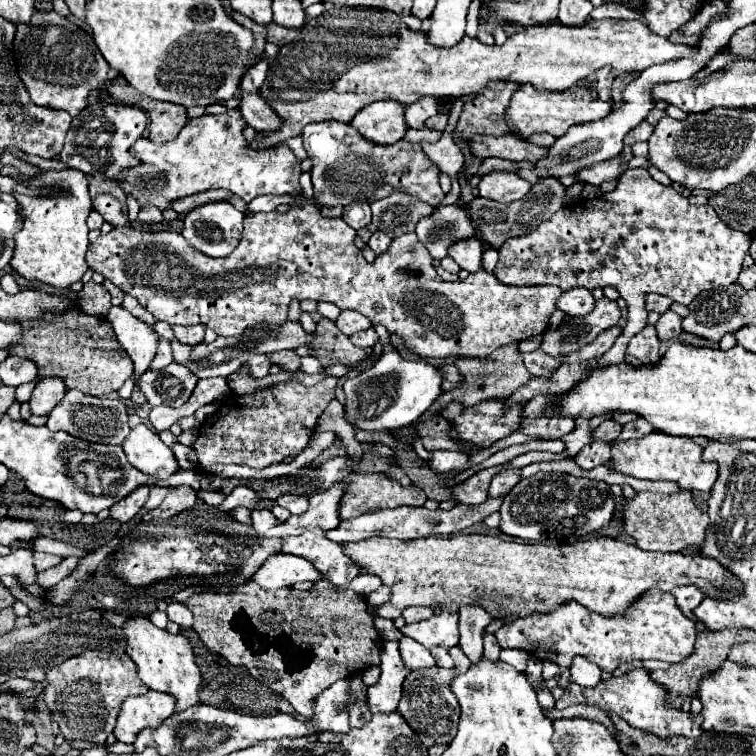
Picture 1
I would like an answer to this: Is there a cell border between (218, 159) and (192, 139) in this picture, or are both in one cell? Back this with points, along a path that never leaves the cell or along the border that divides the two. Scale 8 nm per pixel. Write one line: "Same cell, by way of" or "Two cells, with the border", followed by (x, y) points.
Same cell, by way of (205, 154)

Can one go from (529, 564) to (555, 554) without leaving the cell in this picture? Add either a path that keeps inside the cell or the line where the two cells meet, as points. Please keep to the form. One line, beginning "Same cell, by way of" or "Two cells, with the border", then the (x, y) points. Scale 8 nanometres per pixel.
Same cell, by way of (541, 556)

